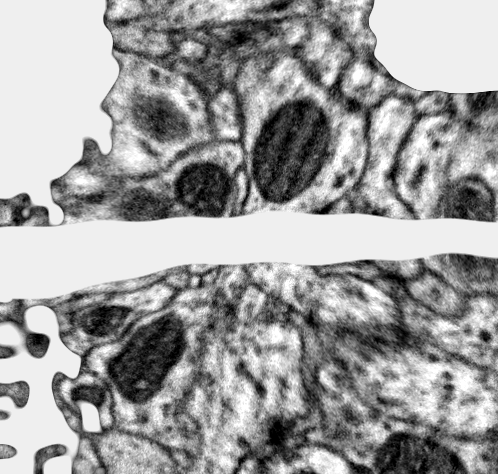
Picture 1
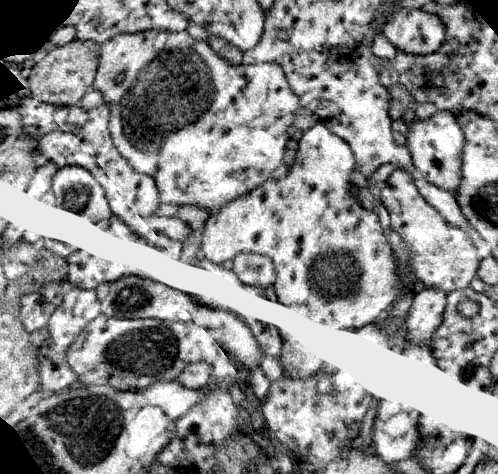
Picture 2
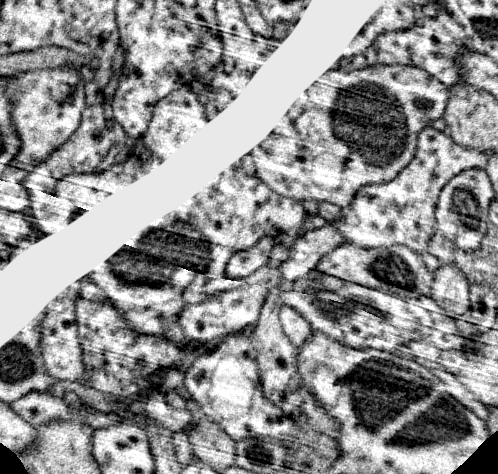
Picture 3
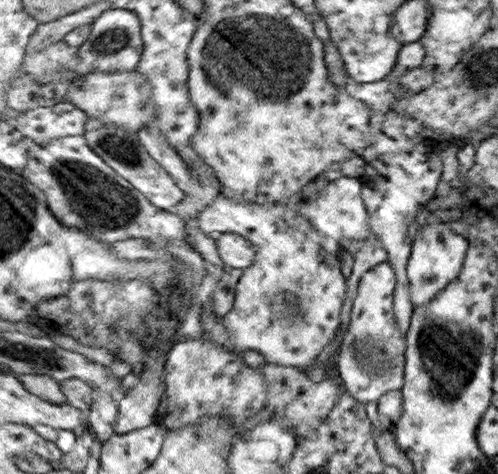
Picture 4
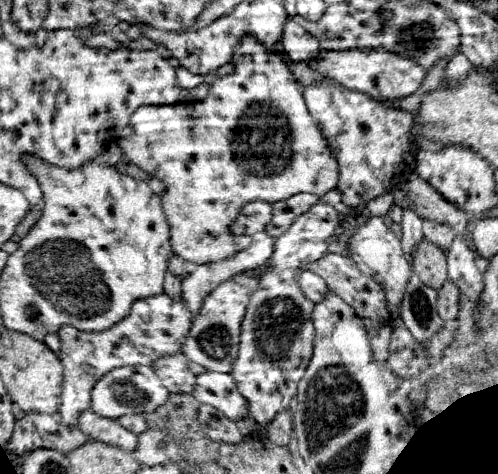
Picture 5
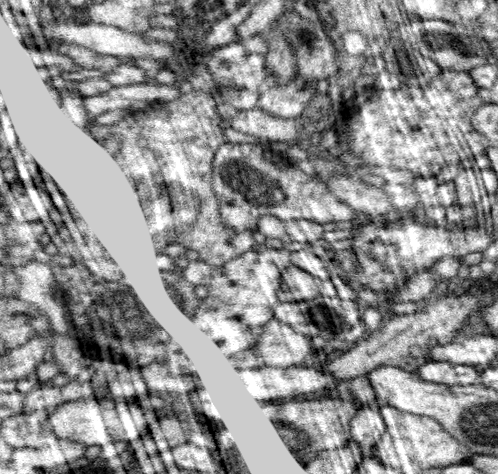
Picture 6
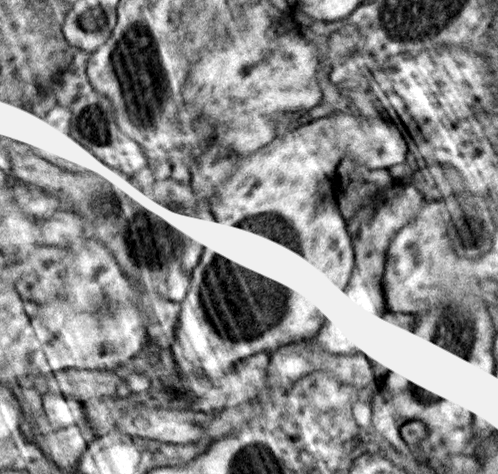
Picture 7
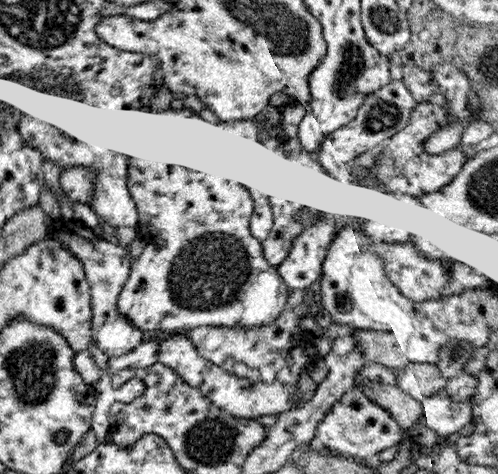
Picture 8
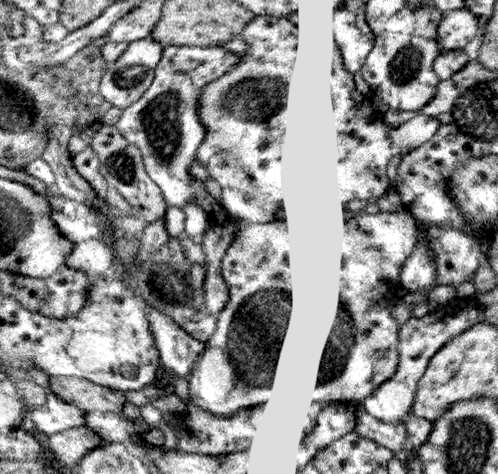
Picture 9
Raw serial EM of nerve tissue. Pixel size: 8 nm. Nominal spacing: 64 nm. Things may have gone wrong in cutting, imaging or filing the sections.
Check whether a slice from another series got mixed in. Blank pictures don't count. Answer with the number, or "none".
6

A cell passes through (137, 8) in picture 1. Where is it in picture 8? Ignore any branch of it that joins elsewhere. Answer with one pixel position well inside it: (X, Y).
(439, 413)

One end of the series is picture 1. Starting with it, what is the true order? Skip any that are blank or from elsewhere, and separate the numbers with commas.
1, 7, 9, 8, 3, 5, 2, 4

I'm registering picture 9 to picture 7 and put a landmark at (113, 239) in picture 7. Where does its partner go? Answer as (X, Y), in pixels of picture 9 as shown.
(130, 275)

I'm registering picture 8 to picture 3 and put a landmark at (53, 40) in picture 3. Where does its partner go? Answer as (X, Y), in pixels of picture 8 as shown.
(0, 222)

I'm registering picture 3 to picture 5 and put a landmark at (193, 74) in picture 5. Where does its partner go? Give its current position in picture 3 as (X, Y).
(112, 144)

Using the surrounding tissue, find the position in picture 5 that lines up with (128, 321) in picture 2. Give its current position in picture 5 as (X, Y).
(240, 345)

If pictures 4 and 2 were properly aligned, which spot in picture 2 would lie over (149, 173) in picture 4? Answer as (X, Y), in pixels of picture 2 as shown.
(163, 297)

